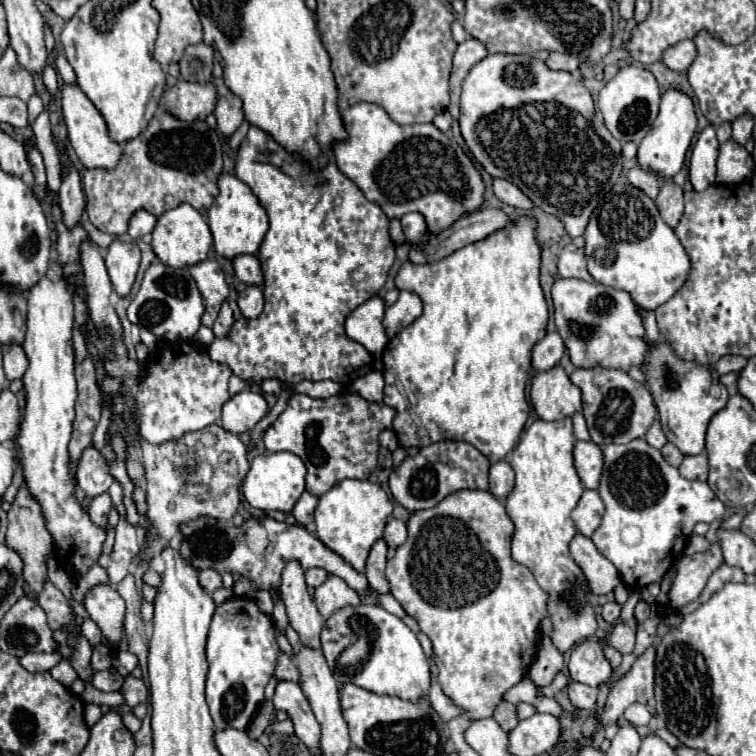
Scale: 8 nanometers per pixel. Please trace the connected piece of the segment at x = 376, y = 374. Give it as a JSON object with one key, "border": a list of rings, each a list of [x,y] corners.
{"border":[[[372,371],[358,381],[352,383],[350,391],[356,391],[360,397],[368,399],[370,403],[382,403],[384,399],[384,377],[380,371]]]}

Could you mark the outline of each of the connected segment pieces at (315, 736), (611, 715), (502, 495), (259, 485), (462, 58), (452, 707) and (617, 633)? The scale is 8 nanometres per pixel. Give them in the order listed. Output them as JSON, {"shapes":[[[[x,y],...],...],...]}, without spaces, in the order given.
{"shapes":[[[[278,681],[276,693],[272,699],[276,709],[282,709],[290,715],[294,721],[294,733],[296,737],[316,755],[320,755],[318,739],[320,739],[320,725],[314,719],[314,713],[308,705],[308,699],[304,697],[302,689],[292,681]]],[[[650,645],[636,661],[630,671],[618,679],[618,683],[610,689],[608,701],[602,713],[602,725],[616,723],[624,709],[632,703],[648,703],[654,697],[654,661],[656,661],[656,645]]],[[[496,461],[490,465],[490,493],[498,499],[506,499],[506,495],[514,487],[514,471],[508,461]]],[[[266,453],[254,457],[250,471],[244,479],[242,493],[246,501],[262,511],[284,511],[290,513],[300,495],[304,493],[304,477],[306,477],[306,465],[302,459],[294,453]]],[[[468,37],[464,43],[458,45],[456,53],[454,53],[454,67],[452,67],[452,75],[450,75],[450,105],[448,111],[454,119],[458,119],[458,99],[460,99],[460,91],[462,91],[462,81],[468,75],[468,71],[472,69],[472,65],[476,65],[480,59],[484,59],[488,55],[484,43],[480,43],[478,39]]],[[[432,665],[430,669],[432,669],[432,687],[430,687],[428,699],[430,699],[430,705],[434,707],[434,711],[440,715],[440,719],[444,719],[444,723],[448,723],[454,717],[464,715],[464,711],[460,711],[460,707],[456,707],[456,703],[452,703],[452,699],[448,699],[448,695],[444,695],[444,691],[440,689],[440,685],[436,681],[438,667]]],[[[616,623],[612,633],[610,633],[610,643],[612,647],[616,647],[622,655],[632,653],[634,651],[634,643],[636,643],[636,633],[630,625],[626,623]]]]}

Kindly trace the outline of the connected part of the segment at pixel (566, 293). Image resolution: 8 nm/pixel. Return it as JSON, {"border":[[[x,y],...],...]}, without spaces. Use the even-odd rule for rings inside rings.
{"border":[[[558,279],[552,285],[552,301],[554,301],[554,321],[564,345],[570,353],[570,359],[576,367],[584,367],[584,337],[590,331],[604,331],[612,337],[614,353],[602,365],[610,369],[628,371],[630,367],[640,367],[644,363],[644,355],[648,353],[646,331],[640,315],[640,305],[628,295],[628,291],[620,291],[614,287],[606,287],[600,283],[588,283],[578,279]]]}

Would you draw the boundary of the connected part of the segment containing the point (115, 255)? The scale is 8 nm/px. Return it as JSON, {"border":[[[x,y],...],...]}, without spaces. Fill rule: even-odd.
{"border":[[[120,237],[114,239],[112,245],[108,247],[108,255],[104,261],[106,261],[106,269],[116,293],[120,297],[128,295],[140,265],[140,249],[136,241],[128,241]]]}

